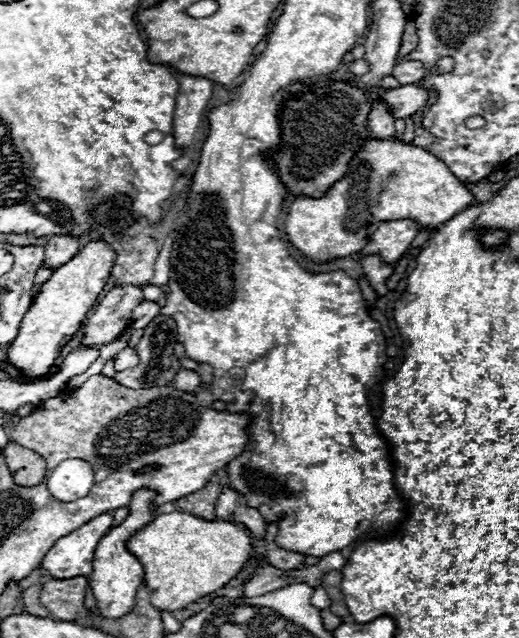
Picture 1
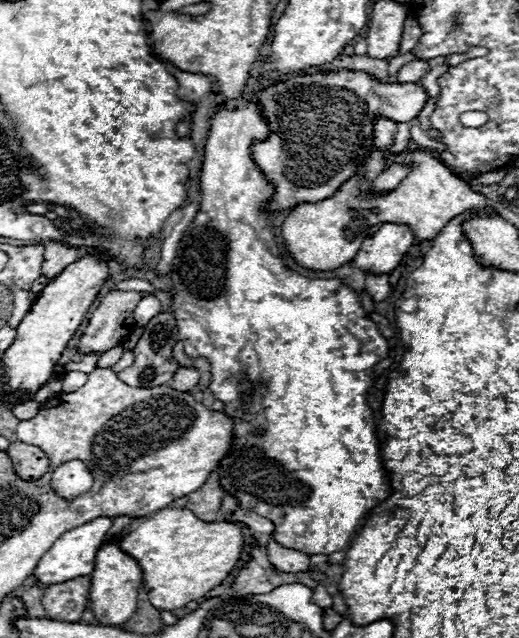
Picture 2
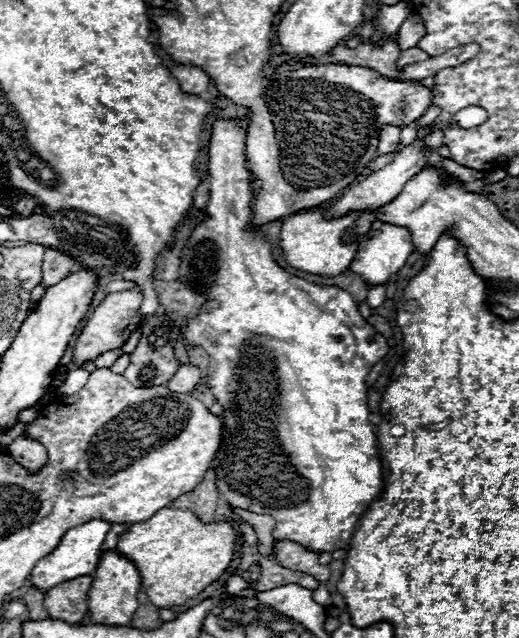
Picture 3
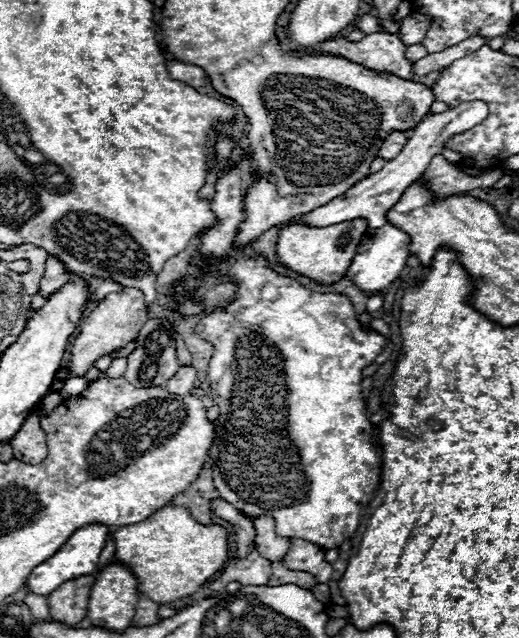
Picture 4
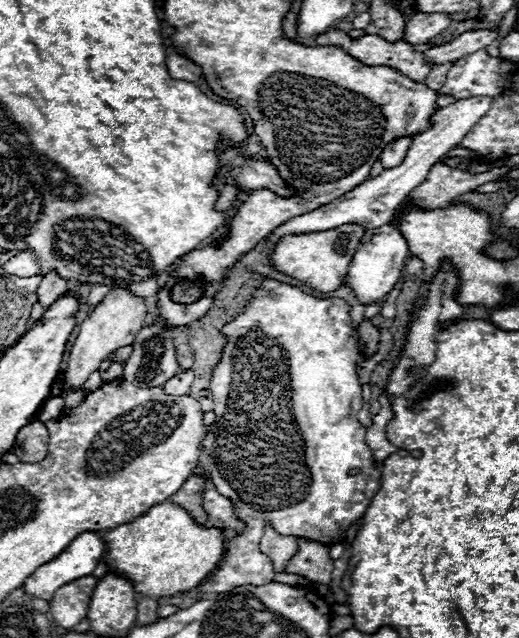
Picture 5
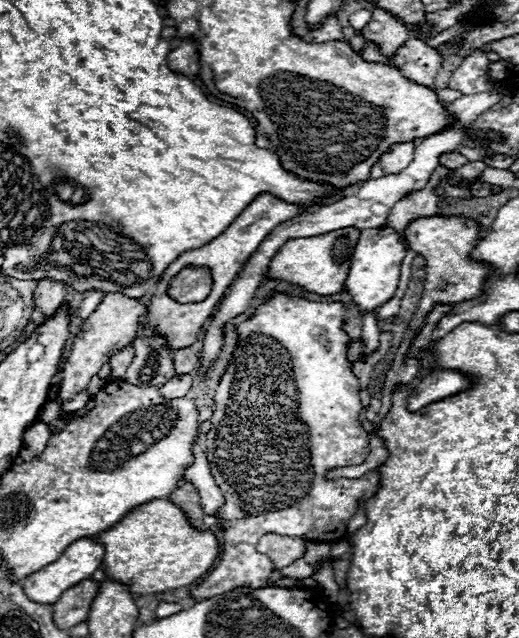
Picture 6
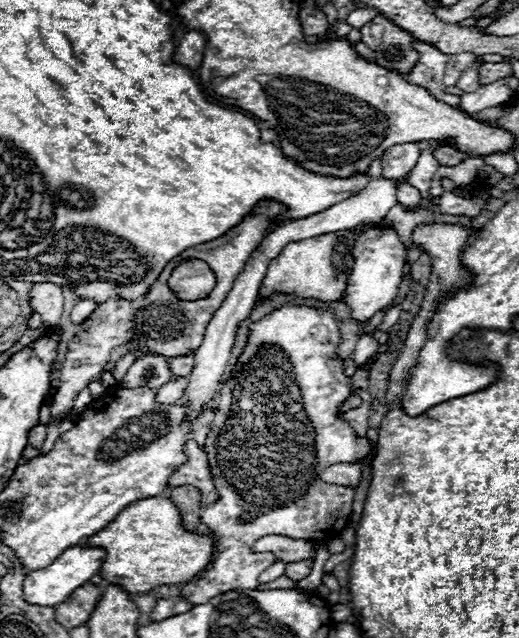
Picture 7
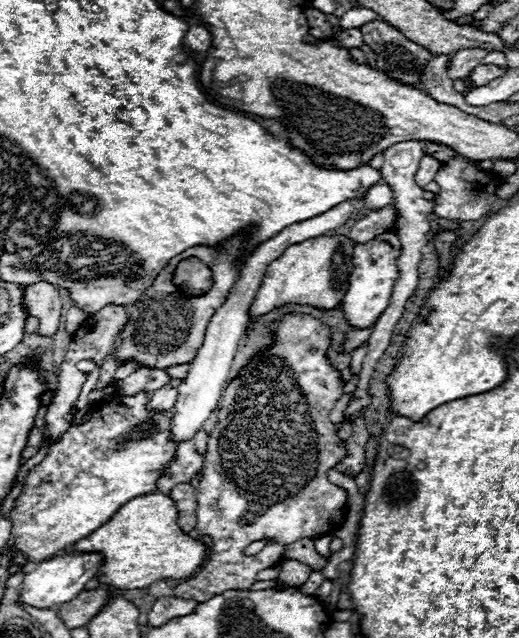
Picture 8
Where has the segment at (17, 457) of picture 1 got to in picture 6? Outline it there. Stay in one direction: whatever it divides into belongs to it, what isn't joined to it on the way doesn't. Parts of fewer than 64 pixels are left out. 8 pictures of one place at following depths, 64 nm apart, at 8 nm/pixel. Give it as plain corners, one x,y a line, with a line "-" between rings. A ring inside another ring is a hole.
34,422
32,426
28,426
28,430
24,432
24,446
20,450
20,458
24,462
30,462
32,458
40,456
48,444
50,438
50,428
44,422

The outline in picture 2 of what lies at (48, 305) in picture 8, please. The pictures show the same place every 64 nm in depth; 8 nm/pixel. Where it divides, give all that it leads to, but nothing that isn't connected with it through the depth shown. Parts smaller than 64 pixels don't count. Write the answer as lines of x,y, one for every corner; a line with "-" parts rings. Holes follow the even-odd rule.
56,240
46,242
44,248
46,248
46,254
44,254
44,262
42,262
42,274
50,276
50,280
54,280
68,264
72,264
84,256
84,250
64,246
62,242
56,242

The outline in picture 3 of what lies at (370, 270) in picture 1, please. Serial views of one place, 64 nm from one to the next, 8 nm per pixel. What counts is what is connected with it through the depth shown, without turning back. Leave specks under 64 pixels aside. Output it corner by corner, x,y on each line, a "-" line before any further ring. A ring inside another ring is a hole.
384,284
384,286
370,286
366,300
368,300
368,304
370,304
372,308
380,306
380,304
386,300
386,284

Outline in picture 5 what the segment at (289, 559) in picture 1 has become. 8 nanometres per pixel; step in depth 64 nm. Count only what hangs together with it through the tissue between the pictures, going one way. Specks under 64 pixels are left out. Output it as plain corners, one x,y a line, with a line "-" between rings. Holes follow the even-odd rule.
298,538
298,552
286,564
286,572
302,574
314,582
324,582
324,585
329,586
332,581
334,562
330,560
328,552
330,552
328,546

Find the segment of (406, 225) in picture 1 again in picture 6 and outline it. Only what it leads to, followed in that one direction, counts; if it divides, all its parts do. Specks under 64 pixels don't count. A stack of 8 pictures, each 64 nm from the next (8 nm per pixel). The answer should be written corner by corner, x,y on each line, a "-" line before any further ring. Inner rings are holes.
382,226
380,230
364,230
360,234
360,242
352,254
352,266
346,278
346,290
352,294
354,302
362,312
376,310
384,302
388,302
398,286
400,278
400,264
406,256
406,246
400,242
396,230

